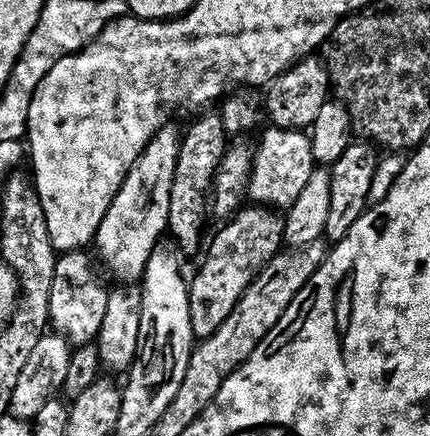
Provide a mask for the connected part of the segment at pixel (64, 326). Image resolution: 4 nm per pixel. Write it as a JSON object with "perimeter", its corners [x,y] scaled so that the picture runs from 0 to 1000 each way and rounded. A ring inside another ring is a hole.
{"perimeter":[[[200,573],[142,580],[130,601],[130,619],[121,619],[121,674],[112,683],[114,750],[133,768],[151,771],[172,794],[212,787],[228,768],[233,739],[242,739],[251,661],[249,654],[237,654],[226,622],[230,617],[212,580]]]}

